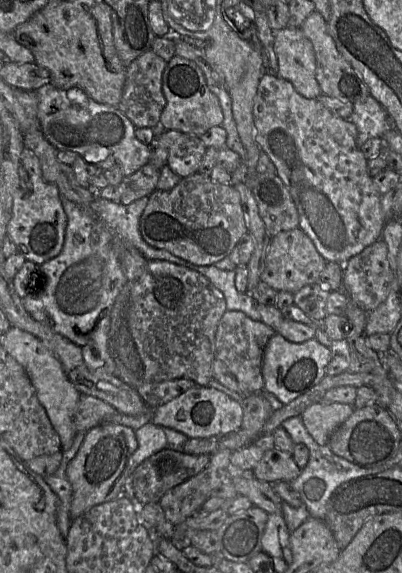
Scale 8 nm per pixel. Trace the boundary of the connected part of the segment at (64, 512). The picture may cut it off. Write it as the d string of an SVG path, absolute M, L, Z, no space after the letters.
M78 433L72 445L63 451L62 459L58 469L51 475L44 477L46 483L51 487L57 496L57 526L64 540L68 535L71 525L70 510L72 503L73 490L71 483L67 479L66 470L70 460L78 452L85 433Z

